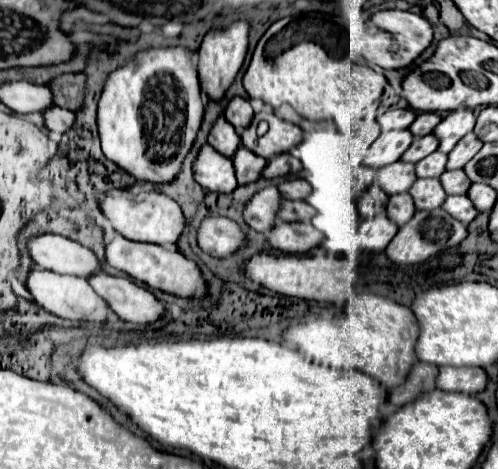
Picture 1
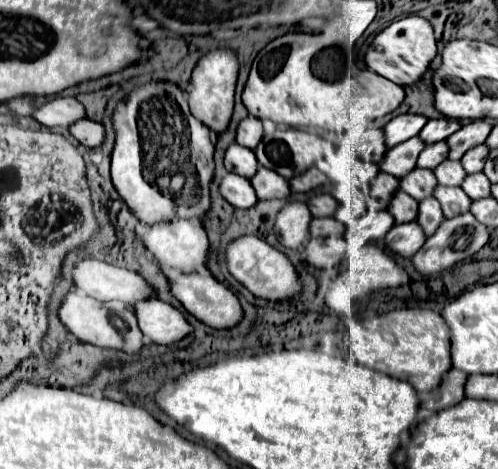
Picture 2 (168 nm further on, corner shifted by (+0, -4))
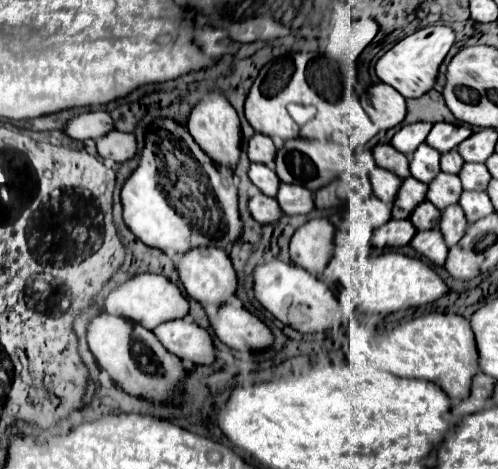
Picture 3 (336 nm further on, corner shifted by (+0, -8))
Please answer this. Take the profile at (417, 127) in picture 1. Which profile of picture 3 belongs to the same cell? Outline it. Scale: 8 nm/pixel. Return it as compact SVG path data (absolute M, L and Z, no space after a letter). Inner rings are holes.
M438 122L432 126L432 132L428 134L426 144L436 148L438 152L448 152L456 148L462 140L466 140L472 134L472 128L466 124L450 124L450 122Z

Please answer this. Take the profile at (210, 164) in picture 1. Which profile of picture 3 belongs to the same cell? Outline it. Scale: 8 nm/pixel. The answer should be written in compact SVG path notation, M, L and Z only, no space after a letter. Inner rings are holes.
M254 192L248 198L248 210L258 224L272 224L282 216L278 202L274 198L264 196L262 192Z

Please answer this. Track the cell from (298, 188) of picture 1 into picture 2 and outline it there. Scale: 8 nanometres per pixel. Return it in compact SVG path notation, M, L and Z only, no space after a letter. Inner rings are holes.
M318 194L318 196L308 200L308 208L310 208L310 212L316 218L320 218L320 216L334 216L334 212L338 208L338 202L330 194Z

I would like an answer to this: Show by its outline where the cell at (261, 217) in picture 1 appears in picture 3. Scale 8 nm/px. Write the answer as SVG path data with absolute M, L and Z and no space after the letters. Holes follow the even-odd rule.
M312 218L302 224L290 240L290 260L310 272L326 268L334 256L334 226L326 218Z

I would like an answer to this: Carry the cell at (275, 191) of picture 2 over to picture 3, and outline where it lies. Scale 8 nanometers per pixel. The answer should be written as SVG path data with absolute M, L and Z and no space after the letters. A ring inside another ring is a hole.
M280 182L276 200L284 214L308 214L310 210L314 210L312 192L302 186Z

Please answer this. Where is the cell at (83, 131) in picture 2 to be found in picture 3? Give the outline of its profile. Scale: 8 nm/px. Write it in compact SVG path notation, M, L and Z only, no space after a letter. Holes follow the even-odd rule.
M112 130L104 134L100 140L96 140L96 150L98 156L104 160L124 162L136 154L136 140L132 134Z

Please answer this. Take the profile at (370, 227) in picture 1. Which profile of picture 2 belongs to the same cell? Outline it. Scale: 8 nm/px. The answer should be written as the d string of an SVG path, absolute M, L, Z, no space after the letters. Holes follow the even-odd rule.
M418 222L396 224L396 228L392 228L392 232L388 232L388 236L384 236L384 244L392 252L402 254L406 258L414 256L424 246L424 242L426 242L426 234Z

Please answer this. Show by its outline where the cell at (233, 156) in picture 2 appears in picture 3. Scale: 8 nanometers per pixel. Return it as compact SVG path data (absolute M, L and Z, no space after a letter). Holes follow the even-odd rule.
M252 162L250 168L248 168L248 178L254 186L258 186L258 190L266 196L276 196L276 190L278 190L278 176L272 168L264 166L264 164L256 164Z

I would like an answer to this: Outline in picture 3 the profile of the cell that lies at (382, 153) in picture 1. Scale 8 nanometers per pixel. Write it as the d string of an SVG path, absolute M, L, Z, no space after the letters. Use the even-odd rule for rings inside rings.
M420 144L420 148L416 148L416 152L410 156L410 174L420 182L430 182L440 172L438 158L440 152L428 144Z

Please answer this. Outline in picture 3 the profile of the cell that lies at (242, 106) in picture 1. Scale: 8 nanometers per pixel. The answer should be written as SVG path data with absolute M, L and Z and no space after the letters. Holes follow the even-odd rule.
M256 132L256 134L250 138L246 152L248 152L250 162L260 162L260 164L266 164L266 166L274 166L276 148L274 148L272 138Z

